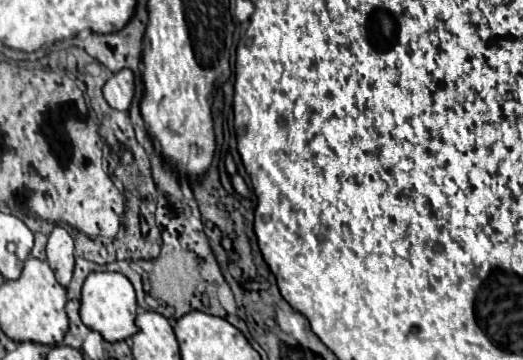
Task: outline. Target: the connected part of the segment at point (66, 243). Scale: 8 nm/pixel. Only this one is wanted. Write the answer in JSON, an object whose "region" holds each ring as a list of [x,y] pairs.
{"region":[[[55,226],[55,230],[49,234],[47,242],[47,262],[51,270],[55,272],[55,278],[61,286],[67,286],[73,274],[73,238],[63,226]]]}

